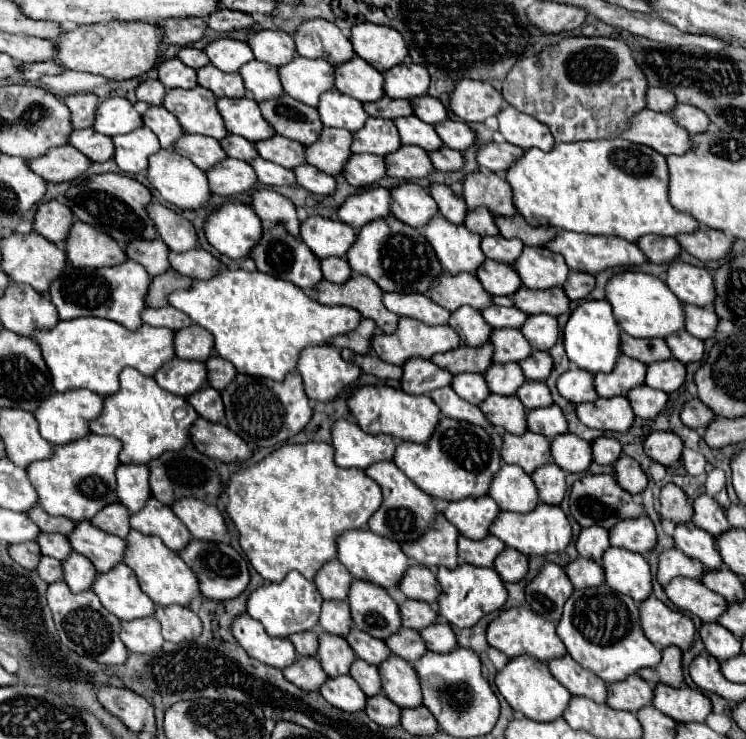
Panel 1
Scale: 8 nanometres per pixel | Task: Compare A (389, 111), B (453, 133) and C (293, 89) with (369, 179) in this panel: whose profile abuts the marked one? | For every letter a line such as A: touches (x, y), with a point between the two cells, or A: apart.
A: apart
B: apart
C: apart

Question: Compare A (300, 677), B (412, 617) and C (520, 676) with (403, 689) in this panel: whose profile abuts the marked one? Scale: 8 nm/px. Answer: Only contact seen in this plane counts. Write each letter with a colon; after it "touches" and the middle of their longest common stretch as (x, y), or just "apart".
A: apart
B: apart
C: apart

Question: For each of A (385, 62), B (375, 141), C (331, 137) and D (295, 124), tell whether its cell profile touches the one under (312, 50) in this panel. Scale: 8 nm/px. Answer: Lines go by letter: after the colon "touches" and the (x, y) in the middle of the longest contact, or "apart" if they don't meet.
A: touches (352, 45)
B: apart
C: apart
D: apart

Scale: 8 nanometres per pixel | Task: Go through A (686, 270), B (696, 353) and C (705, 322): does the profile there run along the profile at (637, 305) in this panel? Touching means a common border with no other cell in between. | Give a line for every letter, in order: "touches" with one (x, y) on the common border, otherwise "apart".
A: touches (672, 292)
B: touches (674, 333)
C: touches (685, 317)

